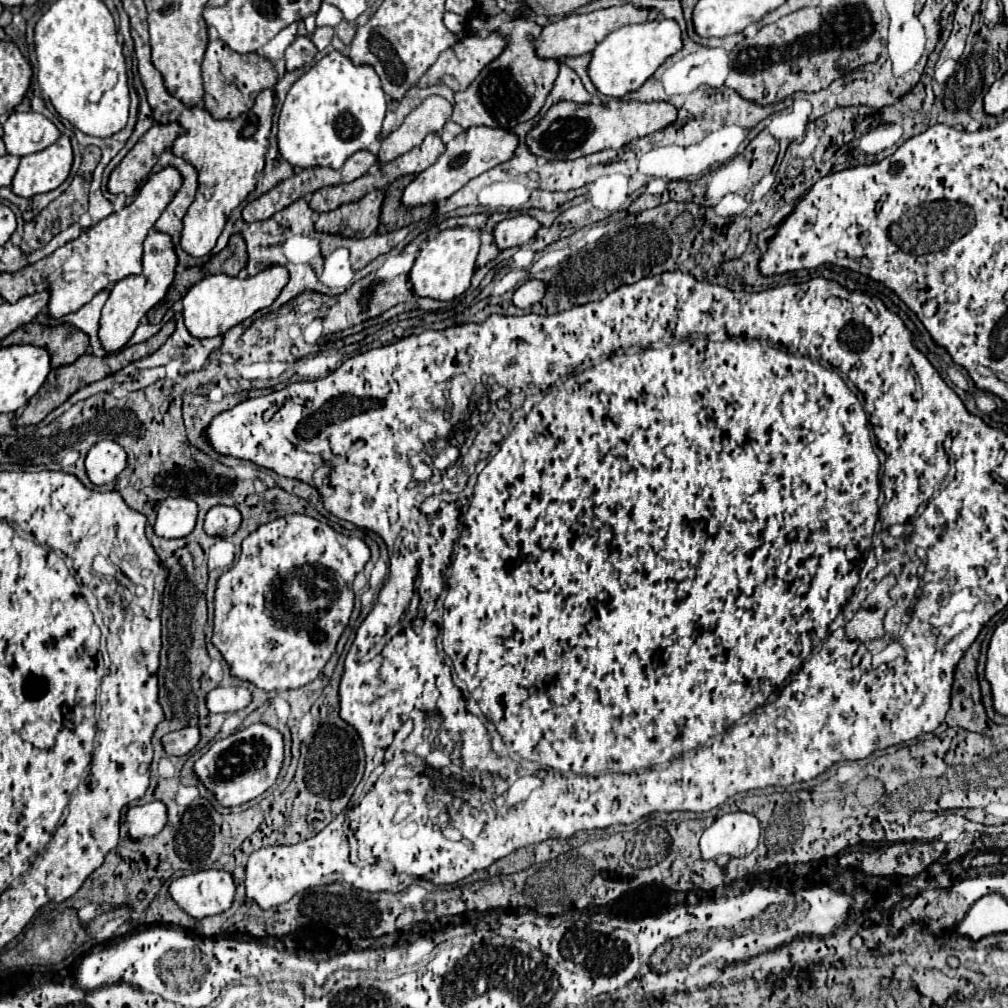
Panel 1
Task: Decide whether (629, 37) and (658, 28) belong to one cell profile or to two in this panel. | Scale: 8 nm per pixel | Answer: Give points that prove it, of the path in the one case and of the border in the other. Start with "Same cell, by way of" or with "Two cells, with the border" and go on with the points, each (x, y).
Same cell, by way of (646, 35)

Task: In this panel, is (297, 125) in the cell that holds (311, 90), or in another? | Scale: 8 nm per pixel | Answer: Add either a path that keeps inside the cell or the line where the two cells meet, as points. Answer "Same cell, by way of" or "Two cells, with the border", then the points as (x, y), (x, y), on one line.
Same cell, by way of (301, 106)

